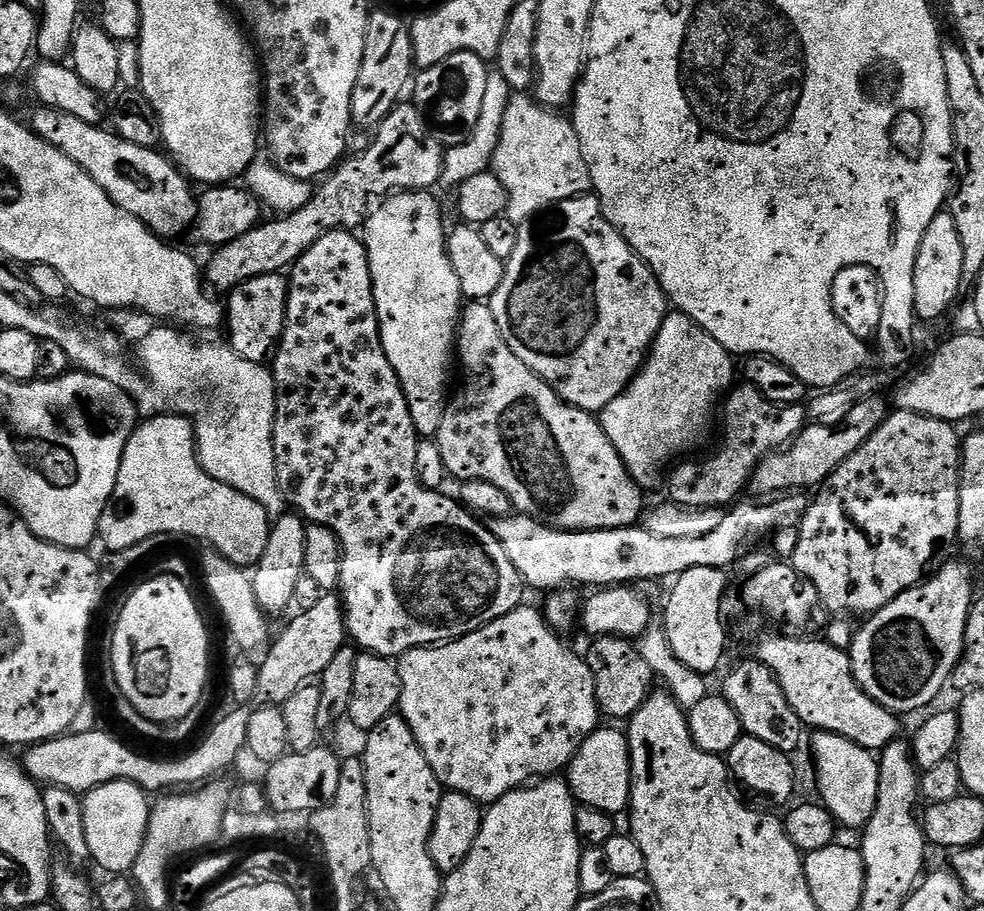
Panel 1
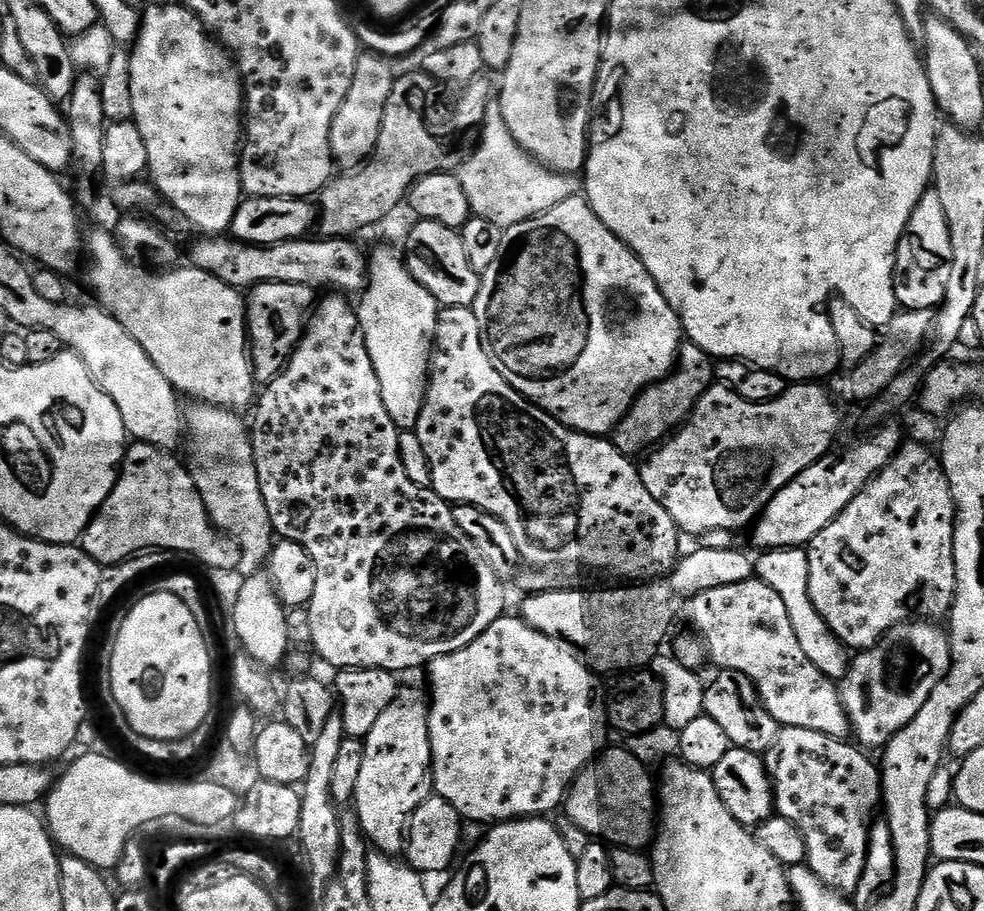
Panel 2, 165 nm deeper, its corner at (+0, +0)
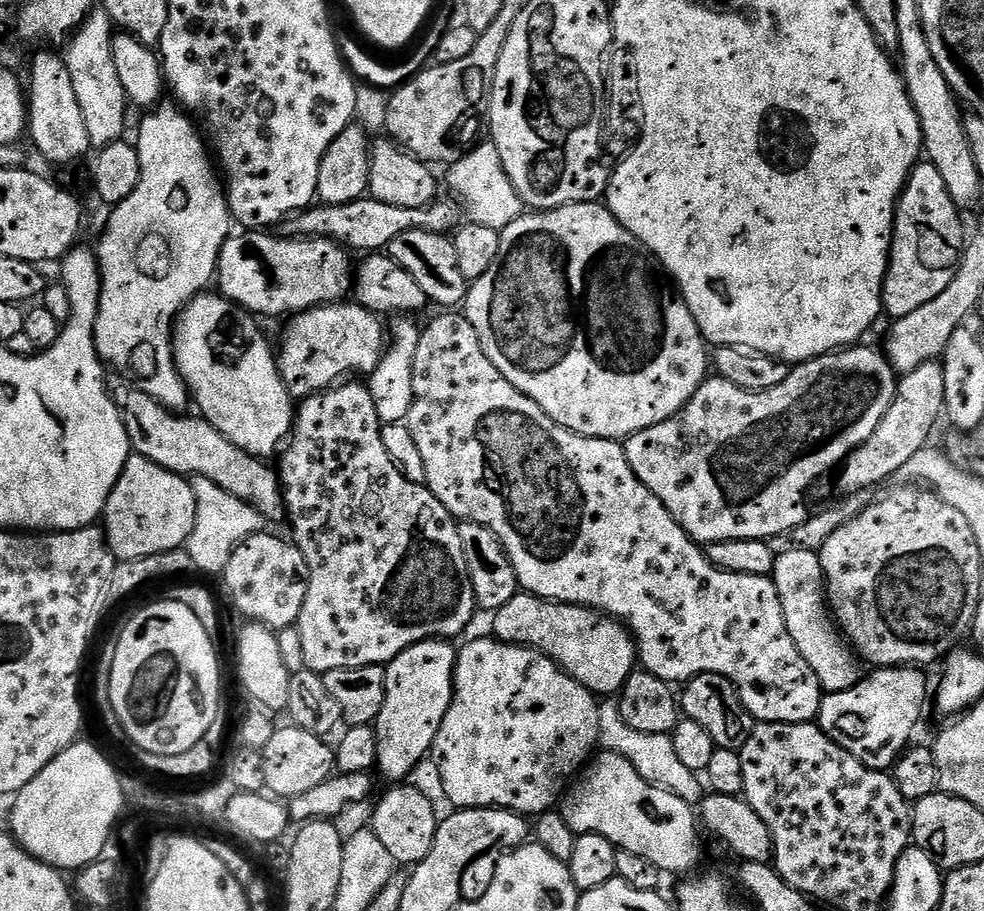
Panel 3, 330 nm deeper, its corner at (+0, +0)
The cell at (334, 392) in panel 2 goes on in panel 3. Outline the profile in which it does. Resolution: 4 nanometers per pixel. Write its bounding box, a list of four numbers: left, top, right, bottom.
[278,382,478,673]

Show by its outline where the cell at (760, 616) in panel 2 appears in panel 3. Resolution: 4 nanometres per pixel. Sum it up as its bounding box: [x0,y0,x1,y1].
[407,310,822,724]

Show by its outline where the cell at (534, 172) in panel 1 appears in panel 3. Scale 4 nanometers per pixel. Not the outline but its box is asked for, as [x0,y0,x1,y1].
[447,142,526,233]

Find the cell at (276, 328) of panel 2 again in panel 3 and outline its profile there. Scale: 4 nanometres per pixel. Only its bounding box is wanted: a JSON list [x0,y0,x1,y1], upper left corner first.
[278,302,386,401]

